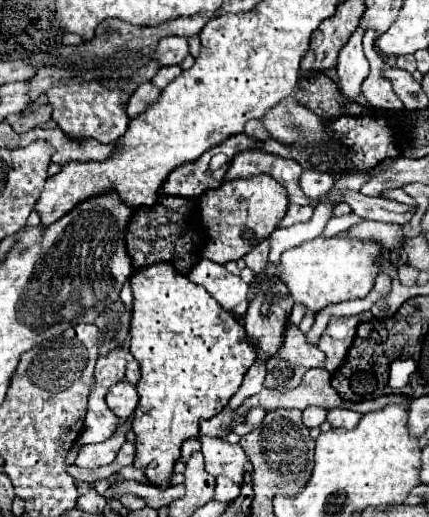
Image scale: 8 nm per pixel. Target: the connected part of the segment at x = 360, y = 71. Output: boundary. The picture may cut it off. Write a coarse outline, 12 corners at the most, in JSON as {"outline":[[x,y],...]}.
{"outline":[[358,27],[338,55],[338,89],[356,99],[370,71]]}

